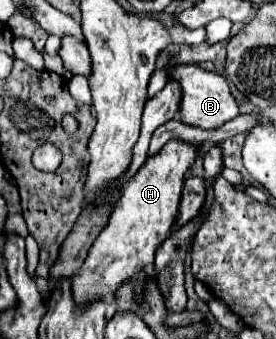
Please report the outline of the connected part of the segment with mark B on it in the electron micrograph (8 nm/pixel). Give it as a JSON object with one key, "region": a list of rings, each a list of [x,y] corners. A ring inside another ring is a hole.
{"region":[[[182,63],[178,67],[172,67],[170,73],[172,79],[178,79],[182,83],[182,103],[180,103],[180,119],[188,125],[200,127],[200,129],[218,129],[226,121],[238,117],[240,107],[230,91],[228,81],[214,71],[204,71],[196,63]]]}

